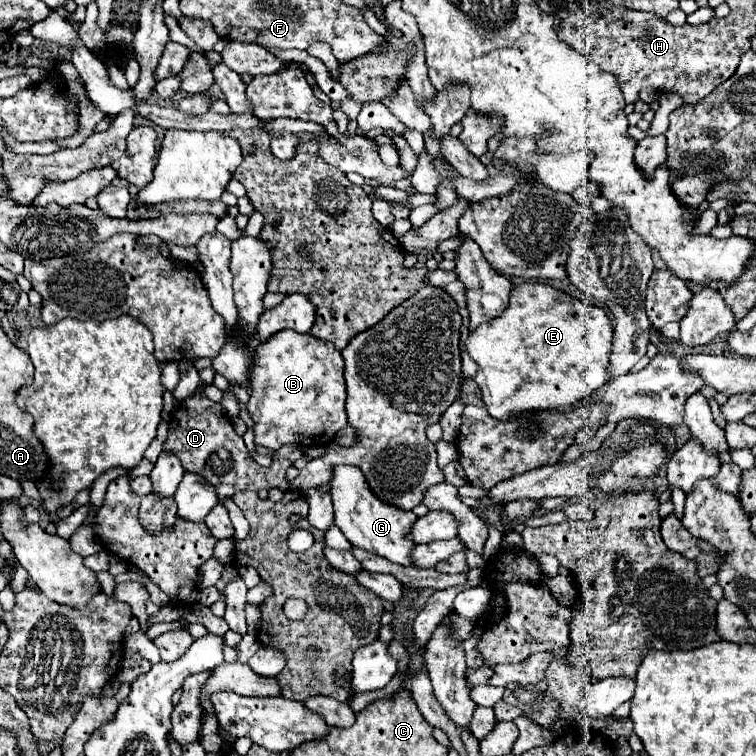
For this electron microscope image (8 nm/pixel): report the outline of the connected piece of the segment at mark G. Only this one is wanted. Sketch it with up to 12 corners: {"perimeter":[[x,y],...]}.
{"perimeter":[[357,467],[331,479],[351,545],[413,567],[417,515],[377,499]]}

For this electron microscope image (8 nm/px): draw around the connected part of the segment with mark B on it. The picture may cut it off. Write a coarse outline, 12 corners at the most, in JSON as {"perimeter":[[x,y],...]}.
{"perimeter":[[283,329],[257,347],[255,445],[347,427],[343,355]]}

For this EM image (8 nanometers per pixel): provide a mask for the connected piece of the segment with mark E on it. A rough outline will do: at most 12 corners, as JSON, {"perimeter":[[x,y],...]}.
{"perimeter":[[519,283],[467,351],[493,419],[609,379],[607,313]]}

